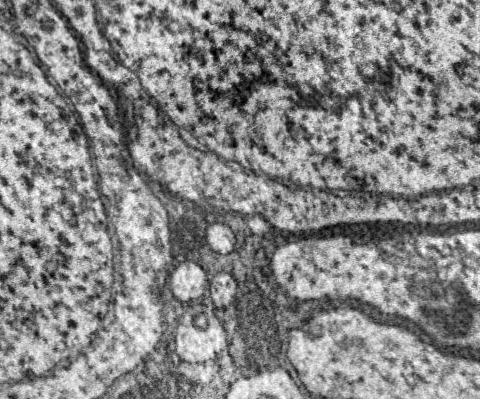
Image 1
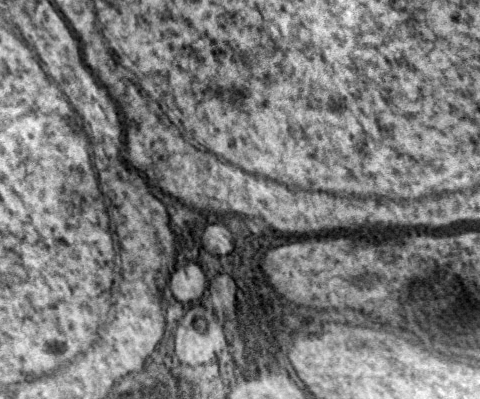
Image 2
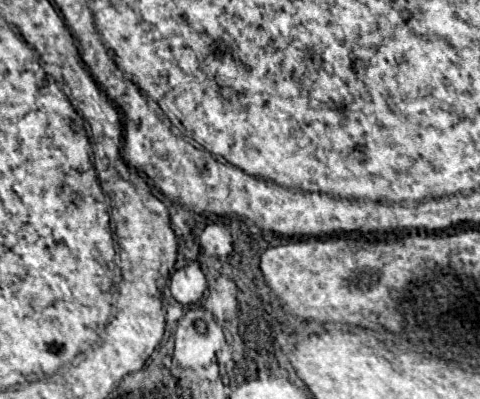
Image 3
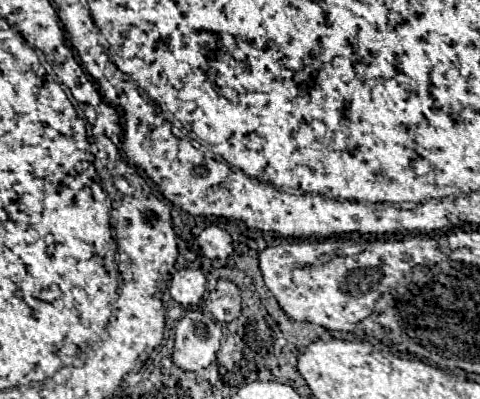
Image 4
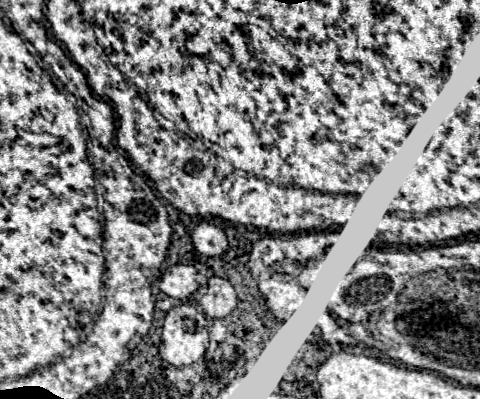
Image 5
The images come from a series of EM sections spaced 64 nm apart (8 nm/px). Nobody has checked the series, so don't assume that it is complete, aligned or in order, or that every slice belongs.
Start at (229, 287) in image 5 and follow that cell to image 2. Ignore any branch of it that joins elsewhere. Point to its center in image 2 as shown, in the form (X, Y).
(223, 291)

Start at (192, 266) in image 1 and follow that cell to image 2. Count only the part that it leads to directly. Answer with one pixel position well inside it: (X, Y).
(189, 281)

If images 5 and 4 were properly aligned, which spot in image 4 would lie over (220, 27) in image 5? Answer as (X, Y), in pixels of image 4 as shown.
(240, 43)

